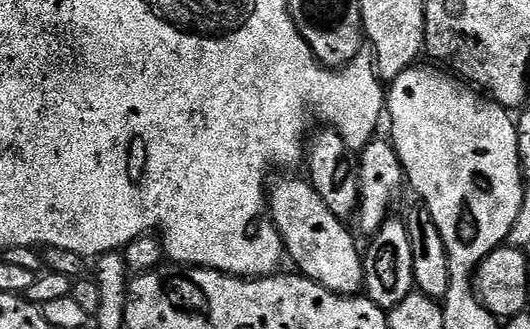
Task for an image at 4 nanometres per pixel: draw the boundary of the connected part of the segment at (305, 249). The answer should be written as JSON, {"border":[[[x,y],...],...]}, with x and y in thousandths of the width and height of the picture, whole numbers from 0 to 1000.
{"border":[[[581,541],[530,544],[504,581],[504,641],[530,714],[536,772],[558,821],[636,897],[670,897],[689,866],[689,790],[653,681],[617,623]]]}

